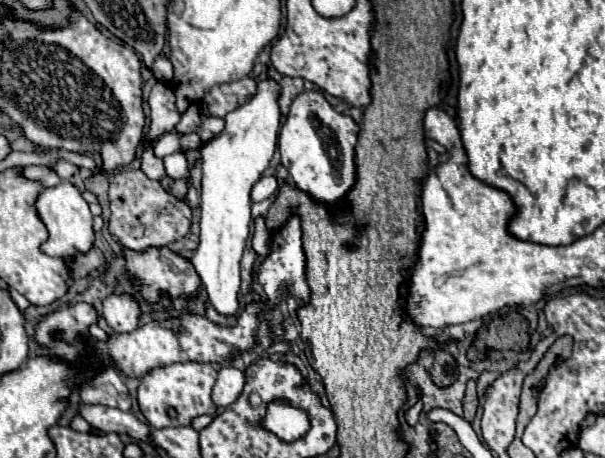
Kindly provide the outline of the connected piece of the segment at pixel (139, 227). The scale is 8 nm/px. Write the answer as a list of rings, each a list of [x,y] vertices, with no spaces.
[[[124,170],[112,176],[110,182],[110,232],[118,242],[132,250],[146,250],[150,246],[168,246],[190,232],[192,210],[186,200],[166,192],[160,182],[150,180],[142,170]]]

